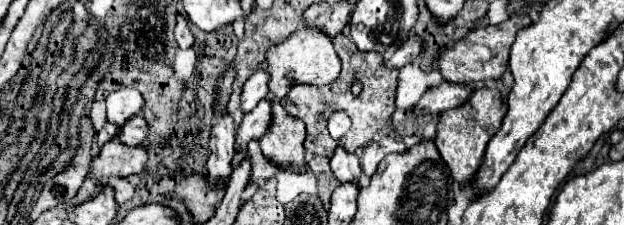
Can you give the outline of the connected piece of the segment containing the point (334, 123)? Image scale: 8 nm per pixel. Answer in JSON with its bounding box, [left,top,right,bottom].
[329,110,351,138]

